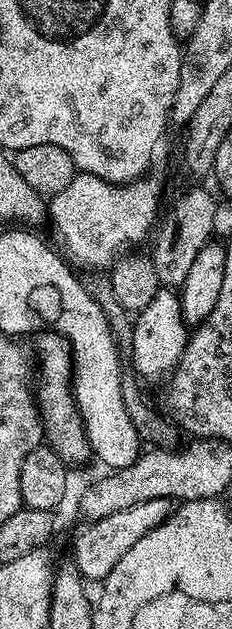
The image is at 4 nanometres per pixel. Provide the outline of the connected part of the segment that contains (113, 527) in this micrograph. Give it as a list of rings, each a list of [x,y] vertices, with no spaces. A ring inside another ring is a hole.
[[[155,498],[142,504],[134,504],[122,512],[114,512],[97,522],[88,522],[85,530],[77,532],[76,543],[72,546],[72,554],[76,557],[74,565],[79,570],[81,578],[107,578],[114,564],[118,564],[118,560],[122,560],[122,556],[126,556],[126,552],[130,552],[130,548],[134,548],[134,544],[138,544],[138,540],[146,536],[146,532],[162,525],[171,516],[173,509],[173,499]]]

